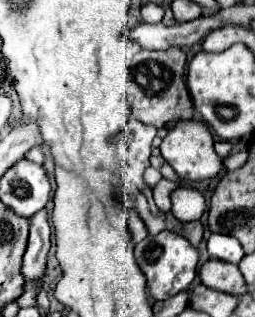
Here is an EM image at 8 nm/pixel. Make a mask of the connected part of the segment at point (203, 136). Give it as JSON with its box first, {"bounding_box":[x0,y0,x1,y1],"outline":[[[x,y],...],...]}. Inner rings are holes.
{"bounding_box":[161,120,223,182],"outline":[[[179,120],[161,142],[161,156],[171,164],[175,174],[187,182],[201,182],[215,178],[223,170],[223,158],[213,150],[213,136],[199,120]]]}

